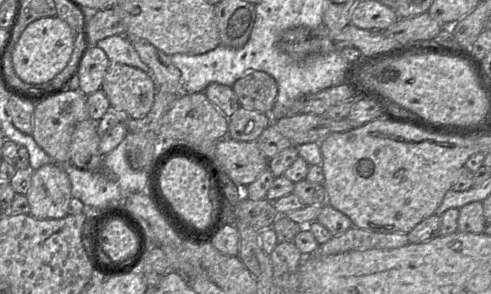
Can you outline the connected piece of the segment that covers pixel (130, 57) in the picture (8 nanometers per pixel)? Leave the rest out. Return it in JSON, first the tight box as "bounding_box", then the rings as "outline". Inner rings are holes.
{"bounding_box":[96,35,151,75],"outline":[[[113,35],[102,39],[96,45],[101,48],[110,60],[110,63],[121,63],[136,67],[145,73],[151,75],[150,67],[145,64],[131,41],[126,35]]]}

